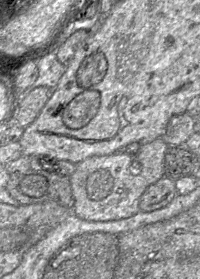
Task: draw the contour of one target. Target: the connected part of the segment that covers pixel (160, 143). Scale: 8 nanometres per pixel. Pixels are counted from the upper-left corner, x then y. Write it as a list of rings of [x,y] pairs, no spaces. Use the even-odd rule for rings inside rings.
[[[163,137],[143,143],[136,153],[118,151],[92,156],[77,164],[71,175],[73,213],[81,219],[110,221],[129,218],[140,211],[140,199],[147,188],[165,176],[165,155],[169,144]]]

